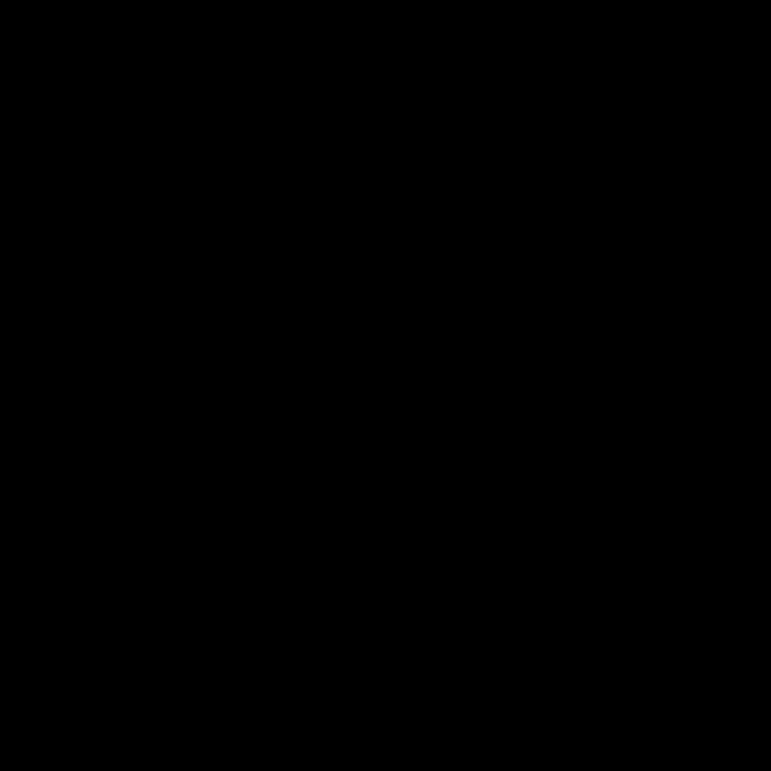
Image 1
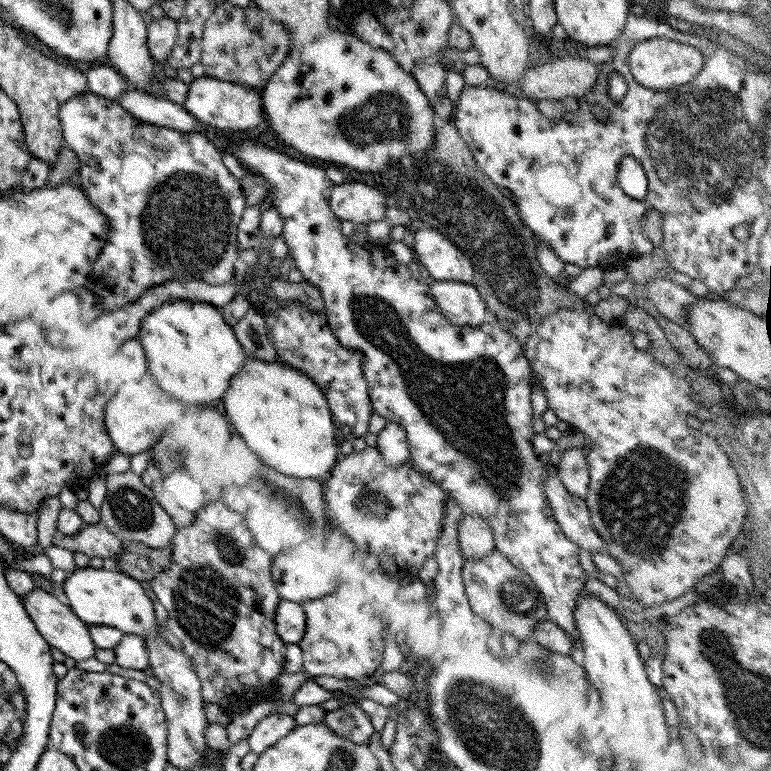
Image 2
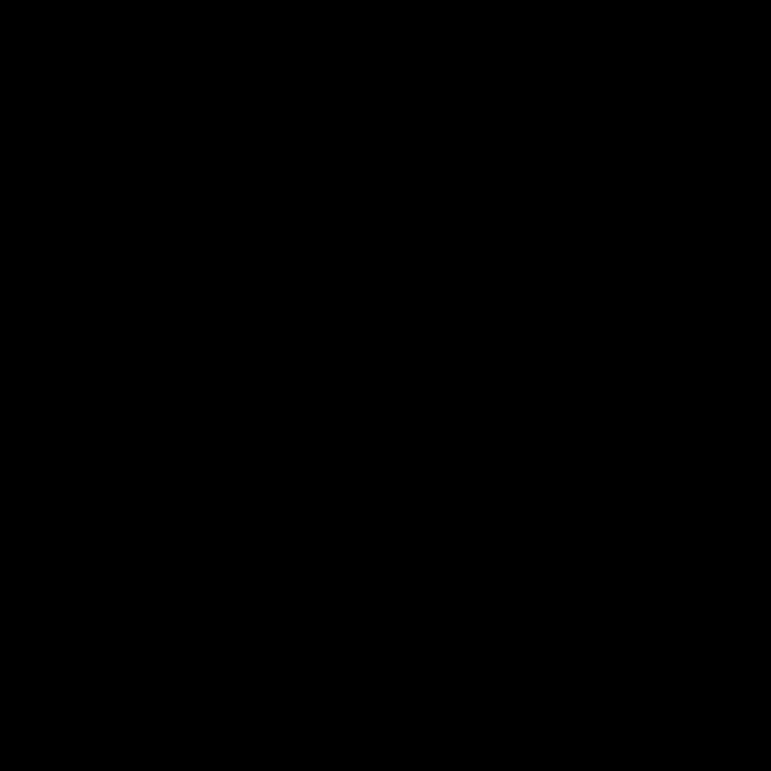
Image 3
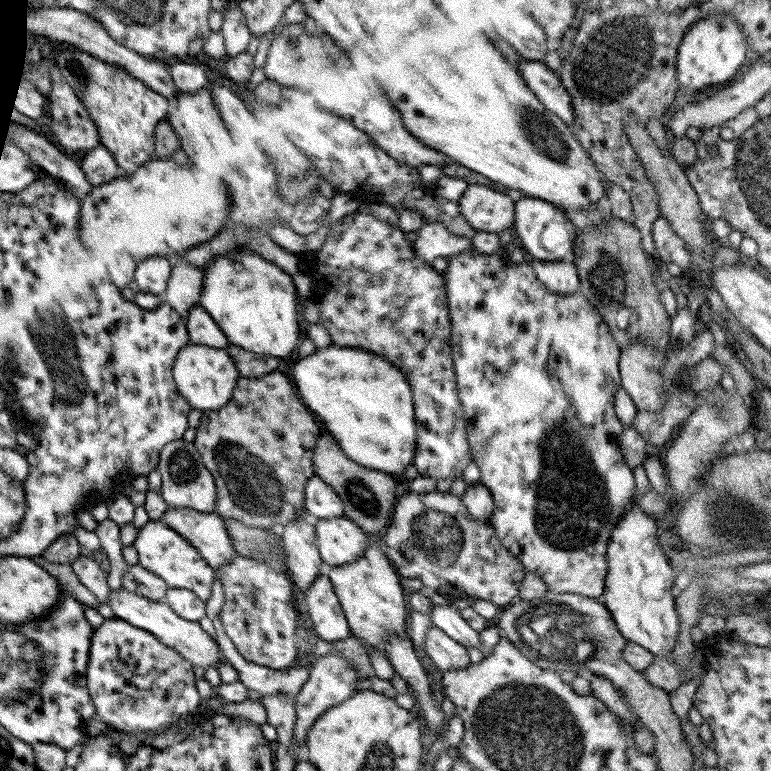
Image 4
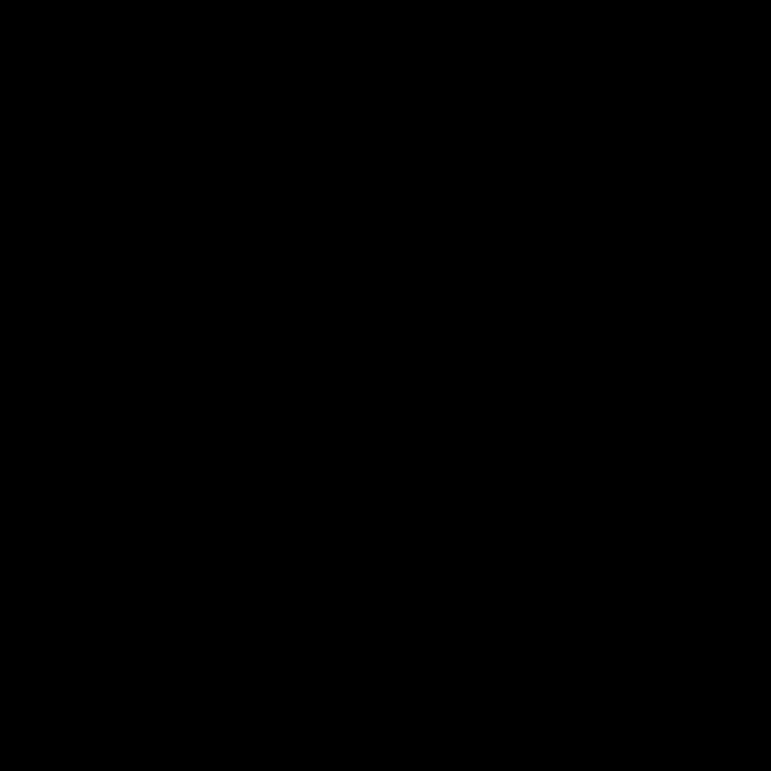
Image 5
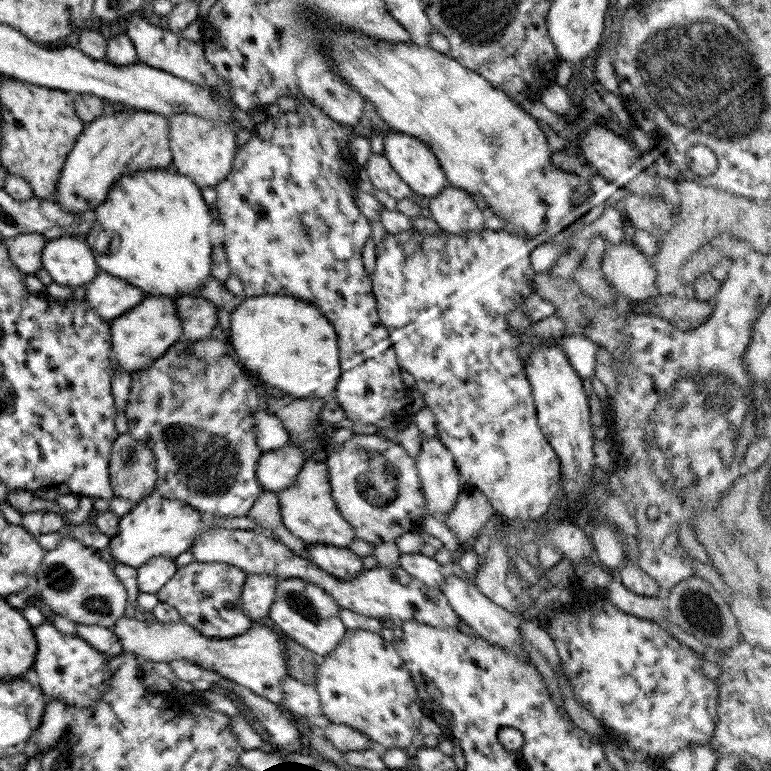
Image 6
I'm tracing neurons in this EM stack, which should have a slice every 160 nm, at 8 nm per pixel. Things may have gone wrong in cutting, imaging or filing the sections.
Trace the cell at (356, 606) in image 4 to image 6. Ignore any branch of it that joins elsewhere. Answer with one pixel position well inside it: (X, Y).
(309, 512)

